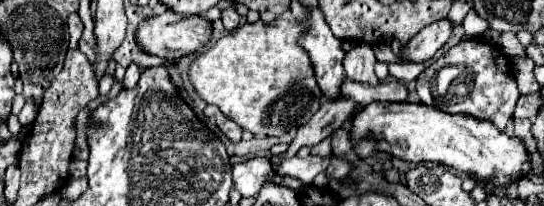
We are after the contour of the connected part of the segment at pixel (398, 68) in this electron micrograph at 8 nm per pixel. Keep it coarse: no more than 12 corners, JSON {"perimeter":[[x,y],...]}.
{"perimeter":[[388,63],[389,75],[409,83],[425,70],[423,63]]}

